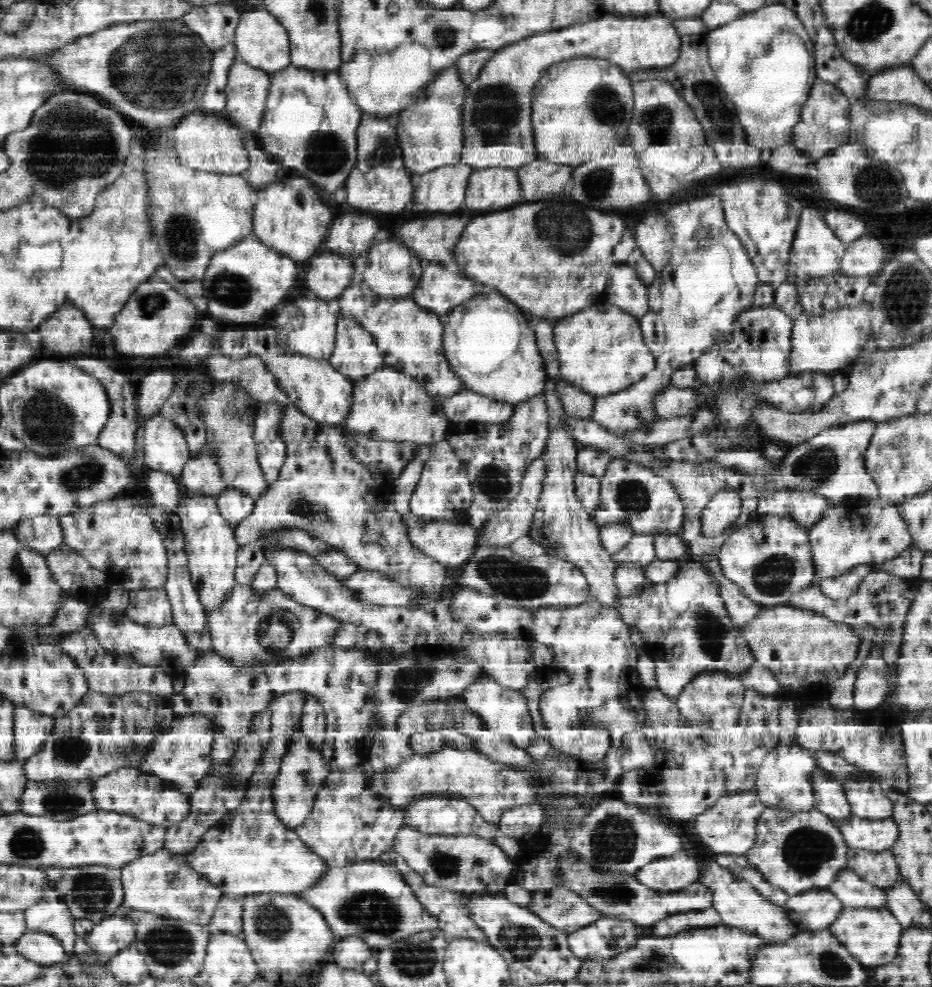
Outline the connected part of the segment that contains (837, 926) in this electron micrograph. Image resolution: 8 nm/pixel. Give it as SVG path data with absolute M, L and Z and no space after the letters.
M885 905L844 907L836 914L832 924L826 928L832 932L832 936L844 944L844 948L862 964L866 966L876 966L876 964L886 964L896 956L898 944L904 927L892 913L892 910Z

